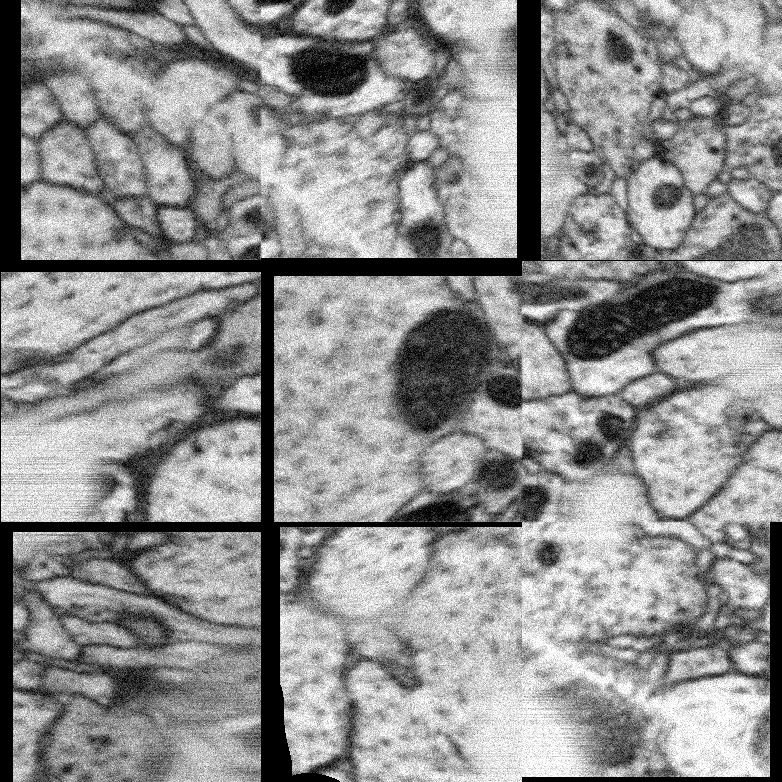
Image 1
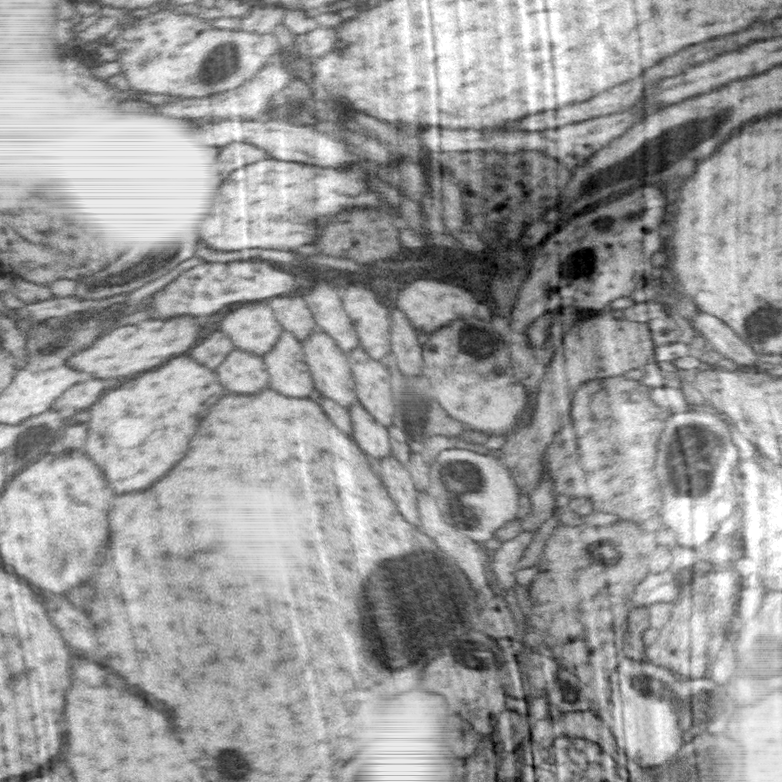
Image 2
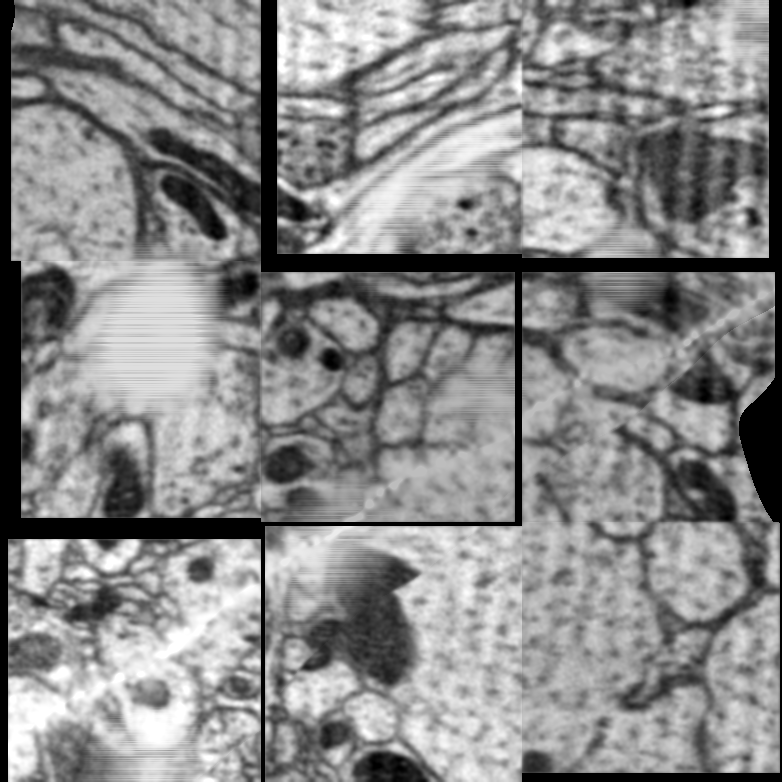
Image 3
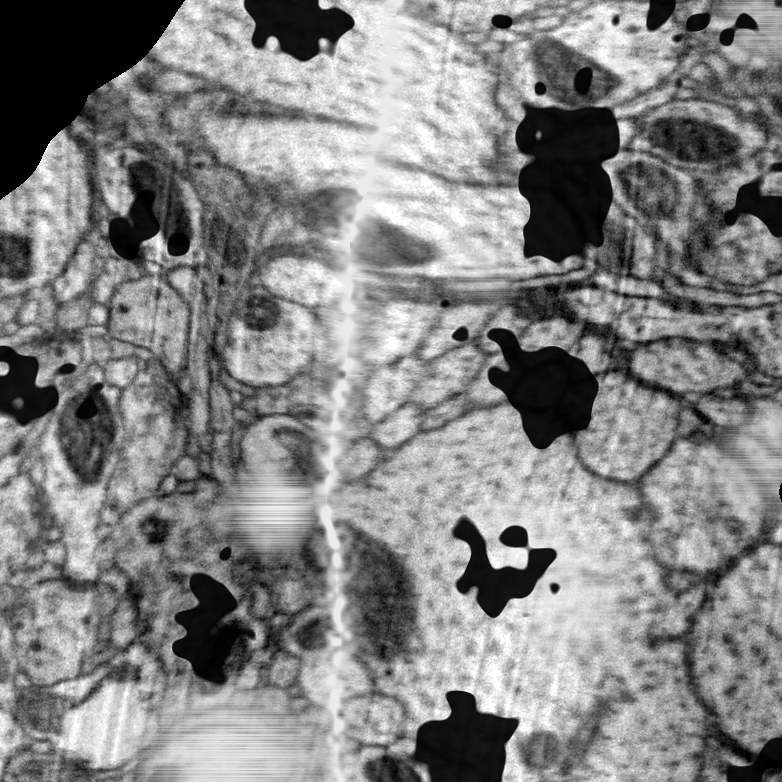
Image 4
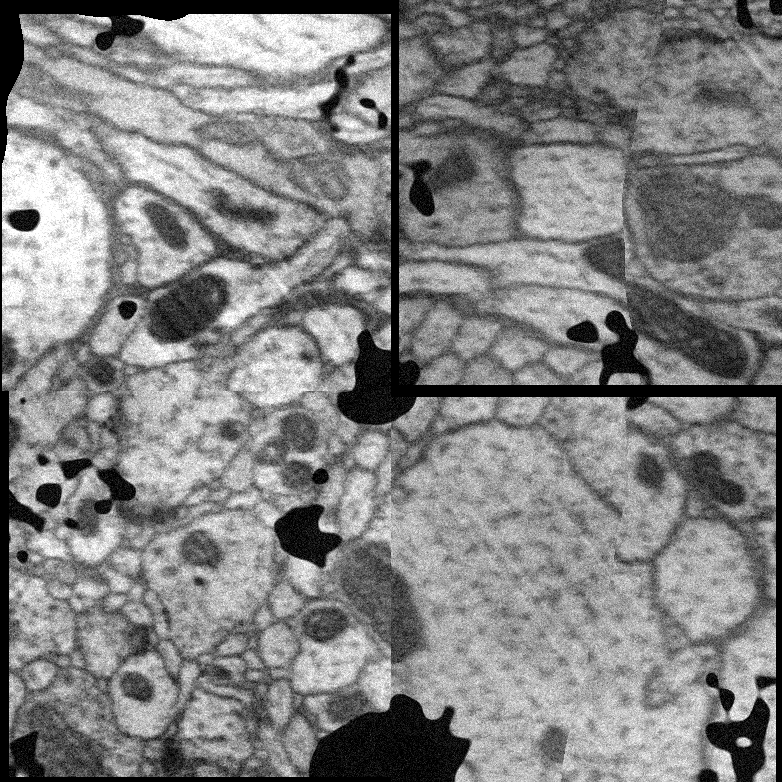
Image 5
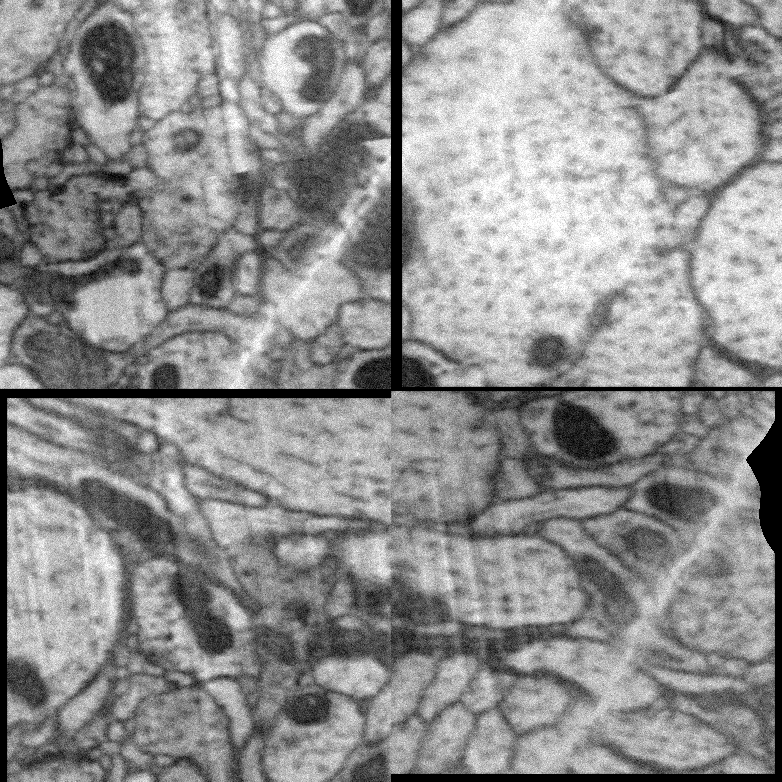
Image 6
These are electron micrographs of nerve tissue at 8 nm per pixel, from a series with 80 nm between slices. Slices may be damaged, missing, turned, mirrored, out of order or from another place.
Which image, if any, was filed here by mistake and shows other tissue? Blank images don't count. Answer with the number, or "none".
none

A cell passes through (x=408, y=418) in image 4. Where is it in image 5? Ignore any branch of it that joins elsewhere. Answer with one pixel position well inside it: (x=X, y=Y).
(x=369, y=448)

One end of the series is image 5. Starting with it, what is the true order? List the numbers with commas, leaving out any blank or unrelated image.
5, 1, 3, 2, 6, 4

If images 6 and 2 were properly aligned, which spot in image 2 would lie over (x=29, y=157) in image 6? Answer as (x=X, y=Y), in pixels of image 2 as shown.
(x=772, y=547)

